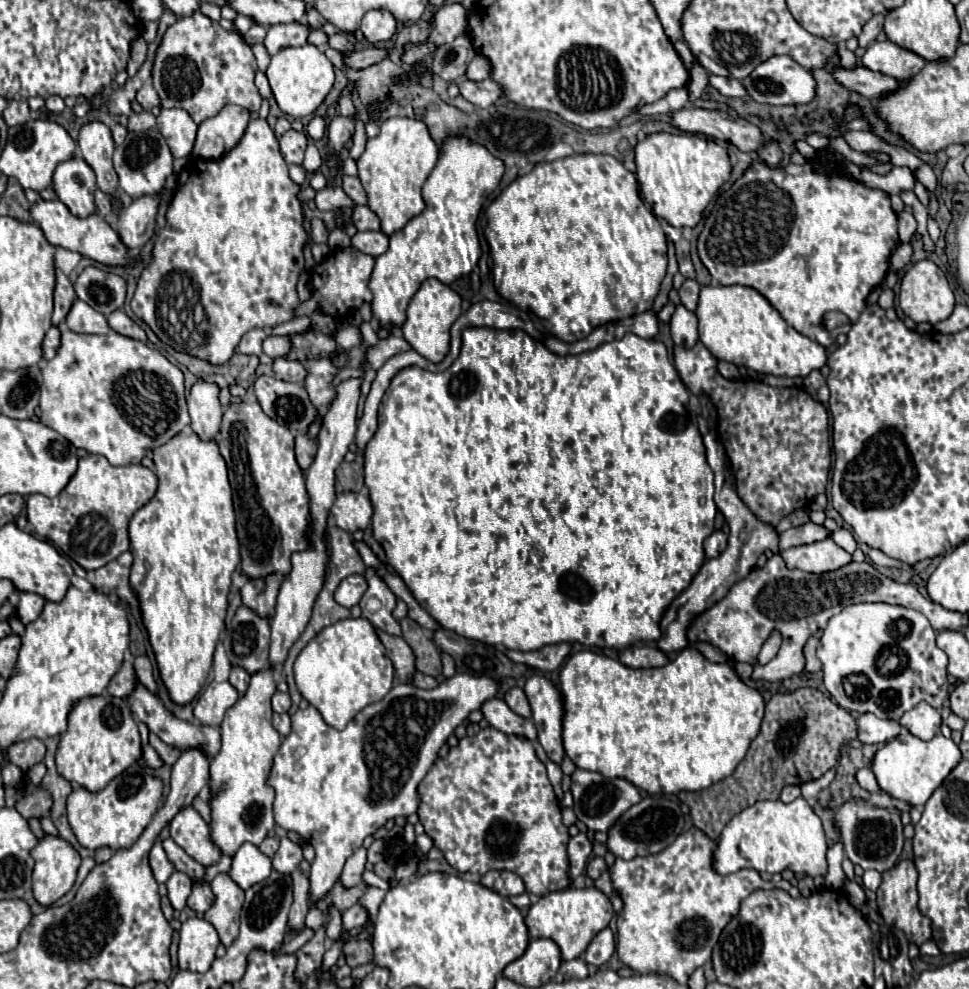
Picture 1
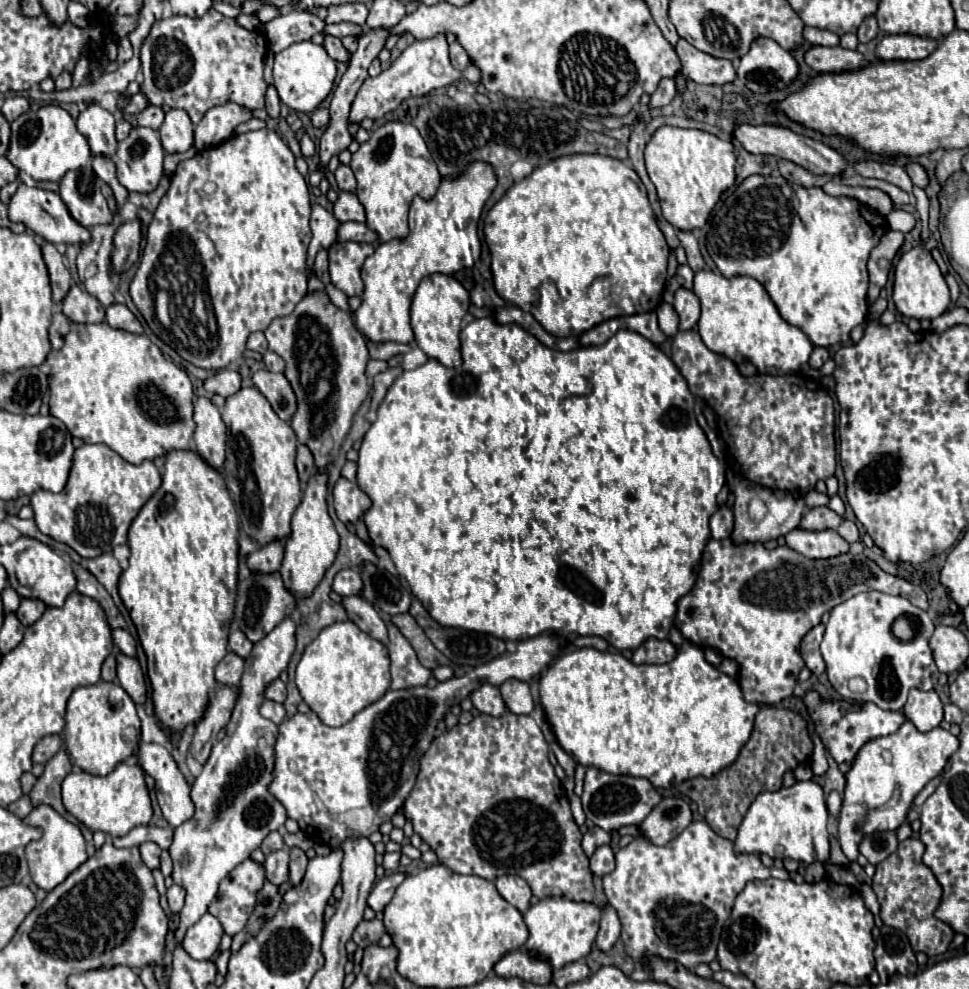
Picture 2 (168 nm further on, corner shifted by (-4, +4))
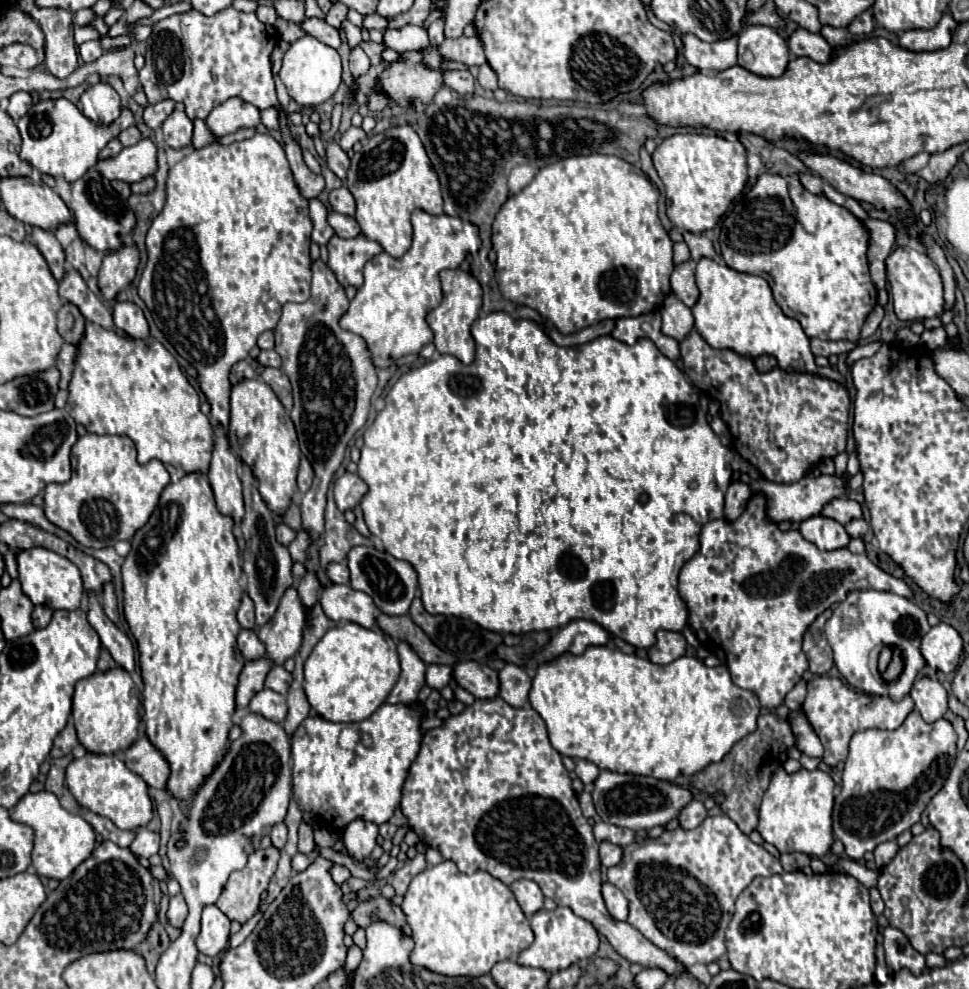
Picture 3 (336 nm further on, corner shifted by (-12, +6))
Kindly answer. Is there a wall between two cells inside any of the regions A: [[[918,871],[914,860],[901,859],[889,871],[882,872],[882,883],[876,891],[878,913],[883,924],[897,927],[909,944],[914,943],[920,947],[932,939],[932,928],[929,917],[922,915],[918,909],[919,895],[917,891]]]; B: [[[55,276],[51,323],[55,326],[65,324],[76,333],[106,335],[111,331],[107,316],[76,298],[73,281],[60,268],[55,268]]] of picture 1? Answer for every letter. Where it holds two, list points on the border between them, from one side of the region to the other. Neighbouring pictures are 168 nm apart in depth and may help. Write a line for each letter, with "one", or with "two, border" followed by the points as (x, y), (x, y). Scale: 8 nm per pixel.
A: one
B: two, border (75, 297), (65, 315), (63, 323)

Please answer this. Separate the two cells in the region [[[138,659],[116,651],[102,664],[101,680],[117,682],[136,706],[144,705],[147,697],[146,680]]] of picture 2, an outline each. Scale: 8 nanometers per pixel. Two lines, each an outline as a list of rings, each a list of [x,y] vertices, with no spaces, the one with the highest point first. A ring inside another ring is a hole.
[[[116,651],[117,683],[132,698],[136,706],[144,705],[147,697],[146,680],[138,659]]]
[[[115,653],[108,656],[102,664],[101,680],[106,682],[117,682],[117,660]]]

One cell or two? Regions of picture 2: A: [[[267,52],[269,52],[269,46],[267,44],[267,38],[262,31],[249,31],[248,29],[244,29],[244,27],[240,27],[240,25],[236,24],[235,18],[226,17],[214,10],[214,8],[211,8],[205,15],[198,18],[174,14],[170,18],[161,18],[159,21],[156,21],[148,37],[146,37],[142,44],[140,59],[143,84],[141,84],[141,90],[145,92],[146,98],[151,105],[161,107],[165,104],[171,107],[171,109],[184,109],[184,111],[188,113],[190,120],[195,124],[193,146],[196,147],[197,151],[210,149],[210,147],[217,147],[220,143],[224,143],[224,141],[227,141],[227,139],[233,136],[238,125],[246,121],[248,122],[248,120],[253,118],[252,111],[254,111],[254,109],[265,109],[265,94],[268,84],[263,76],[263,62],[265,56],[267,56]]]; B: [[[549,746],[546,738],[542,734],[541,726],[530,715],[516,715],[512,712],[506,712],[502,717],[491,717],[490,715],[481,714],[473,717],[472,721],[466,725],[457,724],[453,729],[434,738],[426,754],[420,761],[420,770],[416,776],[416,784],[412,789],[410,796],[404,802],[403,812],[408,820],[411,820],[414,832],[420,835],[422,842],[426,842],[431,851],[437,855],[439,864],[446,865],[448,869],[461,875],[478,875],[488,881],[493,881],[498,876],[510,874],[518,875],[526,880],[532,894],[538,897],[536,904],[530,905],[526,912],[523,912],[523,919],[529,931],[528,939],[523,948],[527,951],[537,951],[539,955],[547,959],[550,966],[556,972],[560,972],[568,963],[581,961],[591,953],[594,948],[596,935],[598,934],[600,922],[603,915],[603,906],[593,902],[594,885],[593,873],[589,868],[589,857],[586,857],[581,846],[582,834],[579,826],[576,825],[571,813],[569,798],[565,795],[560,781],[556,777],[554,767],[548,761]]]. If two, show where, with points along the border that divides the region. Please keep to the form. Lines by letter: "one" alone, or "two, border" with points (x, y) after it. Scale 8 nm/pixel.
A: two, border (251, 111), (237, 102), (228, 100), (213, 106), (195, 124)
B: two, border (539, 900), (548, 896), (565, 895), (572, 899), (584, 899), (592, 902)

